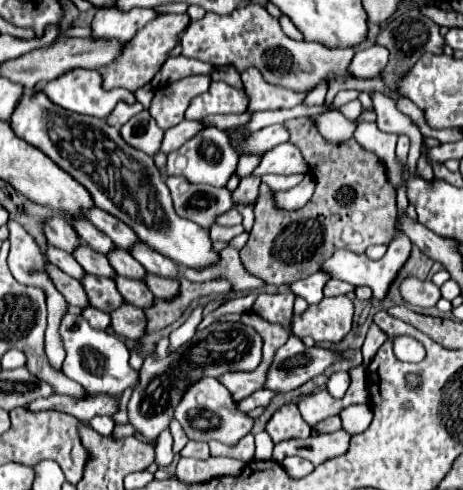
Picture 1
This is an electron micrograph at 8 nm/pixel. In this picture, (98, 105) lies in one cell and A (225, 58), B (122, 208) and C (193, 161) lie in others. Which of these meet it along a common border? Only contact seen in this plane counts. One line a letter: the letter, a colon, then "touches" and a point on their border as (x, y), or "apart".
A: apart
B: touches (67, 109)
C: apart

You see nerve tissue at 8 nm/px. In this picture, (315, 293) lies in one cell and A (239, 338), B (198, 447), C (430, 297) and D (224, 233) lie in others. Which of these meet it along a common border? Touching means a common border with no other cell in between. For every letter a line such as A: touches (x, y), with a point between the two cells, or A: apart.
A: apart
B: apart
C: apart
D: apart

